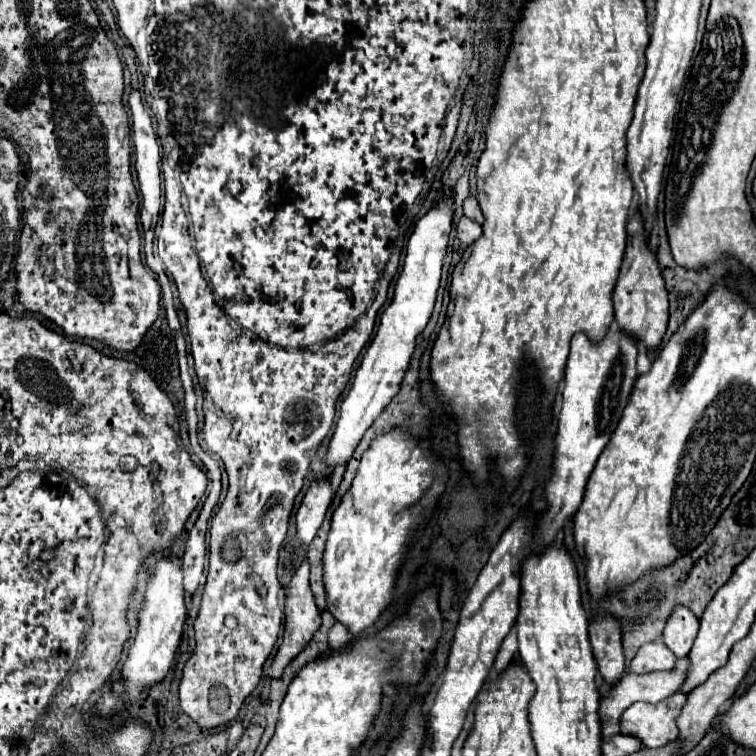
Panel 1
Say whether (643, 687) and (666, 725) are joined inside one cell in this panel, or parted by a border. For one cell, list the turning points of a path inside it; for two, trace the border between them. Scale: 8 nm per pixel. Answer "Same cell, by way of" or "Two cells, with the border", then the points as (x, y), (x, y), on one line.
Two cells, with the border (619, 723), (624, 710), (627, 710), (631, 705), (641, 701), (655, 704), (676, 692), (680, 692)

